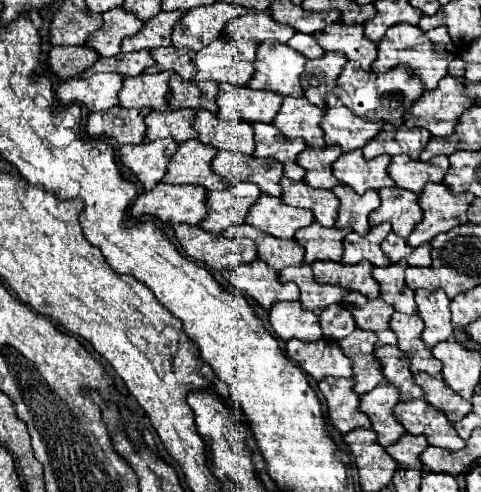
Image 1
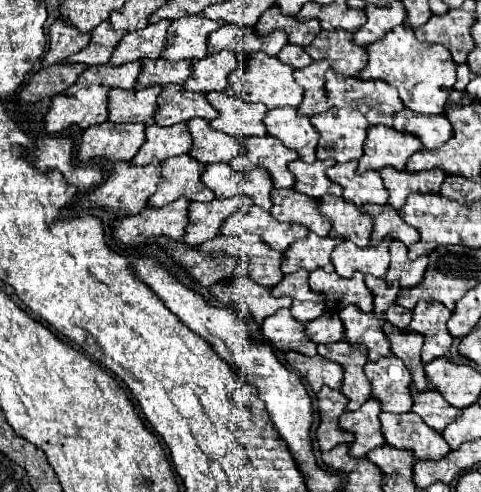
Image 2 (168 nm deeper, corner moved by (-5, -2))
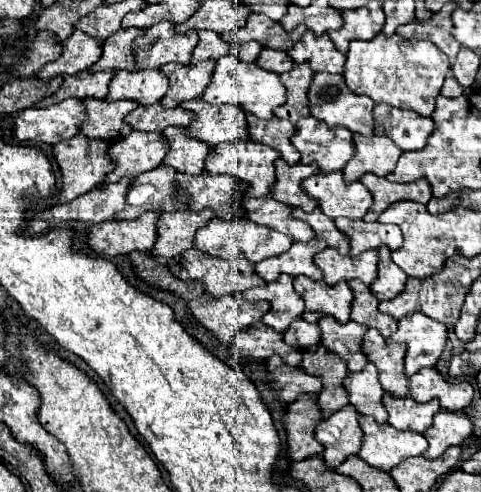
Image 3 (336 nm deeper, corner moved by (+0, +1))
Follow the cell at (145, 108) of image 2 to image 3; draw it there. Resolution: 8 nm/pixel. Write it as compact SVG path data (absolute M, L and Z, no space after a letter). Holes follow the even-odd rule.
M83 99L85 105L85 121L81 123L81 133L87 139L103 139L103 141L119 141L131 133L125 125L125 115L133 111L137 105L133 101L97 101Z

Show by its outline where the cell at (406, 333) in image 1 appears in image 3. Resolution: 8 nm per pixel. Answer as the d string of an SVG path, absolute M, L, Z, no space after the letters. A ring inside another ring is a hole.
M367 329L361 341L361 351L367 355L369 363L377 367L379 383L385 393L391 393L393 397L407 397L405 385L409 385L409 379L403 373L403 345L387 345L381 333L377 329Z

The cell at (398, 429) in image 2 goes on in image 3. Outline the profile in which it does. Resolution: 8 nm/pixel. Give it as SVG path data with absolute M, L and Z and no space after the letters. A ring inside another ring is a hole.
M361 417L359 425L363 431L363 443L357 457L375 469L389 471L393 465L397 465L397 461L421 455L425 451L427 443L419 433L399 431L387 423L377 425L373 417Z

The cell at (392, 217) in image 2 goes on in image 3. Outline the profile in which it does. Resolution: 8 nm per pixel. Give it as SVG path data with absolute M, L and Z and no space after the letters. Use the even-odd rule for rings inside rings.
M339 217L335 221L337 229L349 237L351 251L349 257L357 257L363 251L377 249L381 245L389 247L391 251L401 247L401 229L397 225L381 225L381 223L365 223L363 219L349 221L345 217Z

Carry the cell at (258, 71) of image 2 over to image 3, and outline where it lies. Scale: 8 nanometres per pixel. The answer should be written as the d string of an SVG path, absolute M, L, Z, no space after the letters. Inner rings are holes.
M227 55L217 59L217 65L211 75L211 83L201 95L203 101L213 105L237 105L245 113L253 113L259 119L273 117L273 109L285 103L285 85L281 85L279 75L275 73L263 73L263 69L257 69L255 63L241 63L237 57Z

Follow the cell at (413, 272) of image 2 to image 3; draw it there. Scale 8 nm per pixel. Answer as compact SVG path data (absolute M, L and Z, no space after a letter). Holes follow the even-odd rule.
M381 247L377 249L379 253L379 263L377 263L377 279L371 285L373 295L379 301L385 299L393 299L393 295L401 293L401 289L405 287L405 273L401 273L401 269L397 269L397 265L393 265L391 261L391 251Z

